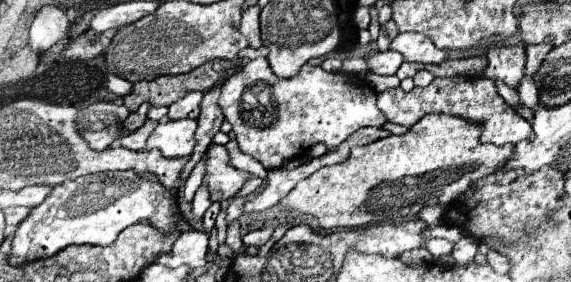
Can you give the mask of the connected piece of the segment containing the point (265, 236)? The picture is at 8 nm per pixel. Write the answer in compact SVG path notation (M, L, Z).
M261 228L261 230L253 230L249 234L243 236L243 244L245 246L263 246L273 234L273 228Z

